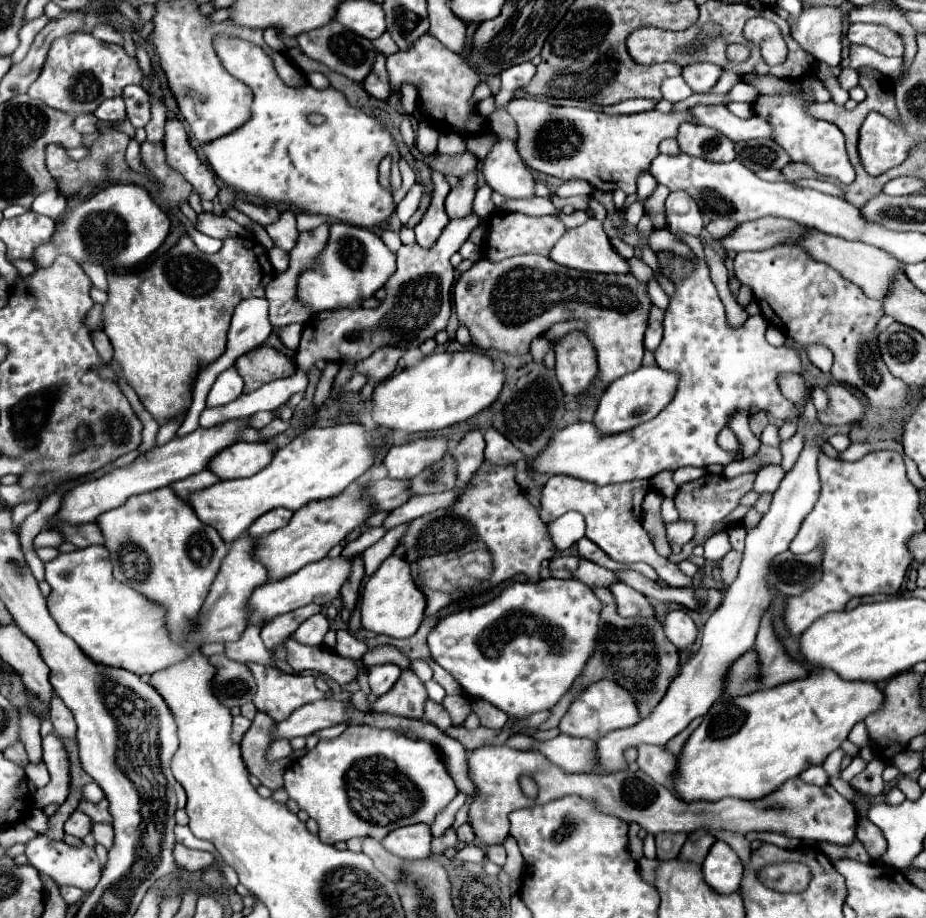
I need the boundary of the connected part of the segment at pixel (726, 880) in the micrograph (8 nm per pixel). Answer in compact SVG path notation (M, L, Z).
M715 841L703 861L703 875L715 891L733 893L741 885L743 865L728 843Z

